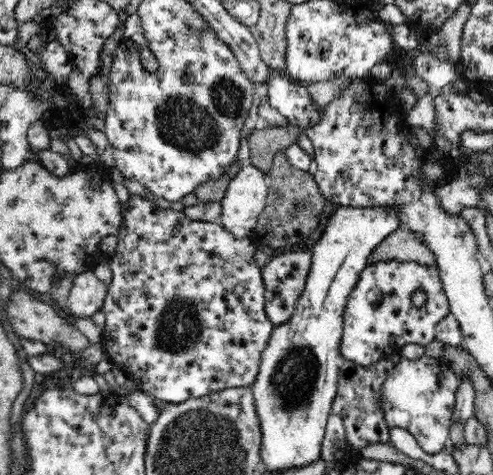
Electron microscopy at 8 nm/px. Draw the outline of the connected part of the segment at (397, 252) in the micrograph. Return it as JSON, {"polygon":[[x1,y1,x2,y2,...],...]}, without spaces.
{"polygon":[[394,231,371,253,368,264,380,261,414,261,420,265,436,265,436,254,415,231]]}

